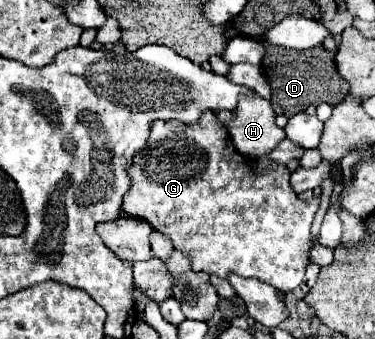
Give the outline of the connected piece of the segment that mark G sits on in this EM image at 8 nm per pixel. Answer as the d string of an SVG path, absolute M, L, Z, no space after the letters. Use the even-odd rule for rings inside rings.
M204 111L200 119L190 125L180 121L154 121L146 147L132 157L132 165L126 169L132 185L124 195L122 211L148 221L156 231L172 239L176 249L190 253L192 265L198 271L216 277L228 277L230 273L256 277L282 293L290 293L304 279L312 249L310 227L320 207L320 197L308 203L298 199L290 189L290 171L284 165L272 163L262 173L256 173L252 165L252 159L242 157L234 149L228 131L218 125L212 111Z

